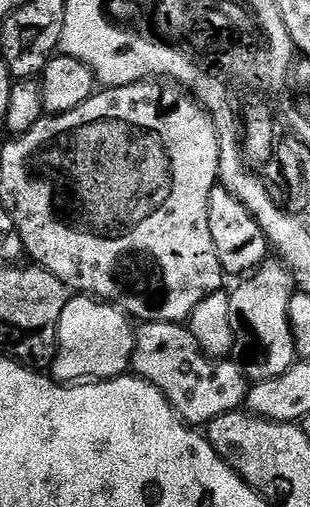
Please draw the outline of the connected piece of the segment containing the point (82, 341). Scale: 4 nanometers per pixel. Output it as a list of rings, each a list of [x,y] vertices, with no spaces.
[[[83,294],[73,295],[66,310],[62,310],[56,331],[56,356],[50,365],[52,379],[58,384],[75,386],[81,382],[114,380],[125,375],[132,367],[136,333],[133,321],[113,304]]]

